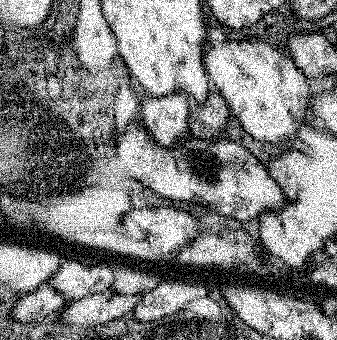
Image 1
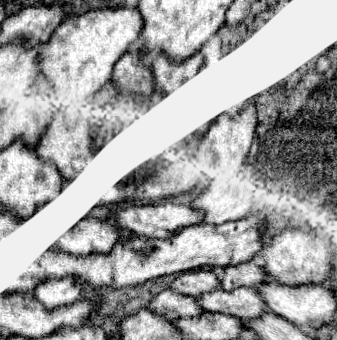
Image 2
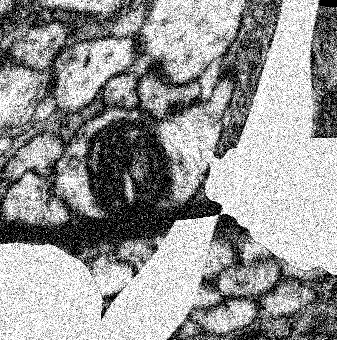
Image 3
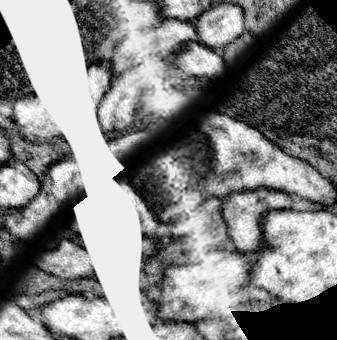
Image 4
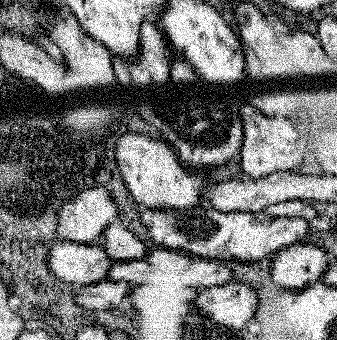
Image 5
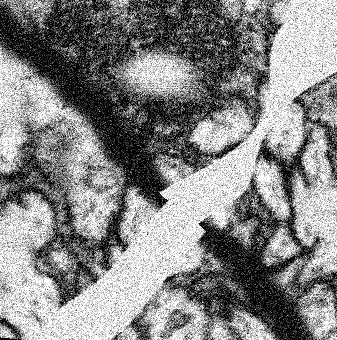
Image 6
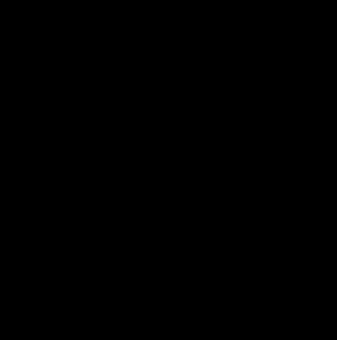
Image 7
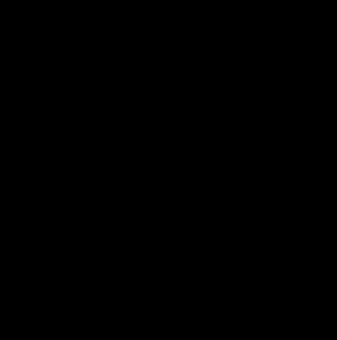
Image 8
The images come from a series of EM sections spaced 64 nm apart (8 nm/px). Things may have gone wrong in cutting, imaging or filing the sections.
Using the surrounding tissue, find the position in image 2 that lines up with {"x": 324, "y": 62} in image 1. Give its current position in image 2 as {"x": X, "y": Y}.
{"x": 10, "y": 41}

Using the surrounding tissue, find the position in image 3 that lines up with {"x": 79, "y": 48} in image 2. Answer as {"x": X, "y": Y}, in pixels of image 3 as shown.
{"x": 68, "y": 78}

